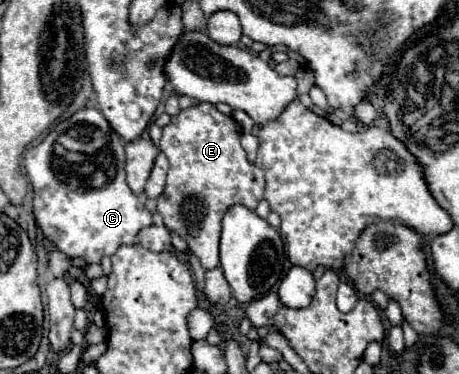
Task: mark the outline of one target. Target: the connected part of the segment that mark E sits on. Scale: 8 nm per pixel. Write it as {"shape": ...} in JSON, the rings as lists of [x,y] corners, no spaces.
{"shape":[[[201,103],[171,117],[159,141],[171,167],[167,187],[157,199],[157,211],[163,215],[165,227],[189,243],[205,269],[219,265],[219,233],[225,211],[235,203],[255,209],[265,193],[265,177],[247,161],[239,139],[241,125],[231,115],[219,113],[211,103]]]}

